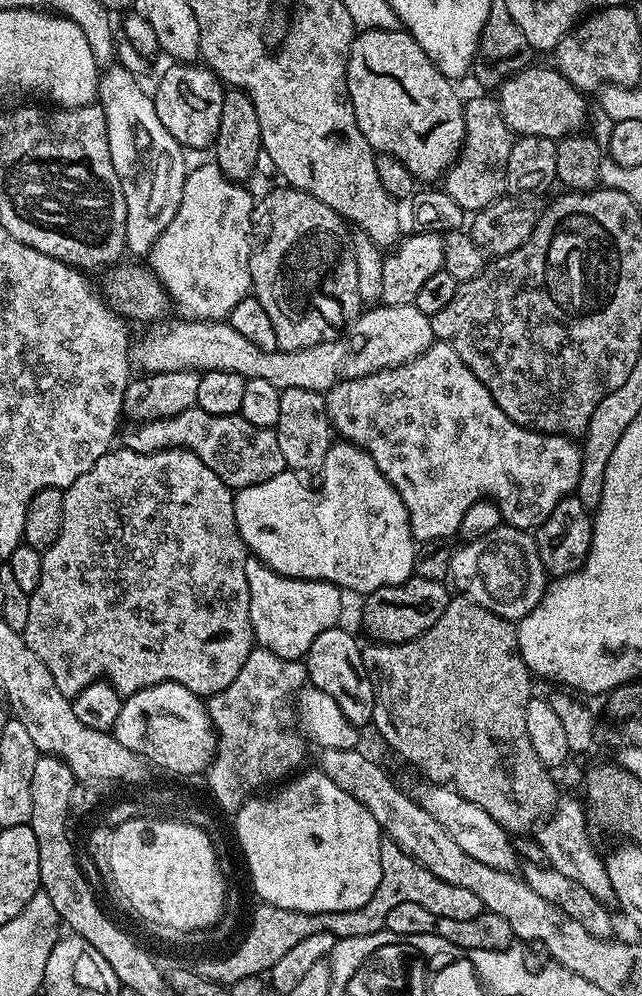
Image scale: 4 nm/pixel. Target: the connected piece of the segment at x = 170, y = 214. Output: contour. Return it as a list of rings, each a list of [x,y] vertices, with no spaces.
[[[112,66],[107,69],[108,72],[99,77],[98,80],[98,103],[100,109],[106,114],[106,134],[110,142],[110,162],[114,162],[114,174],[118,174],[118,182],[122,186],[122,198],[126,202],[126,238],[128,239],[126,248],[129,253],[140,256],[136,258],[147,257],[148,251],[154,246],[154,242],[158,238],[158,234],[162,234],[162,230],[166,230],[166,226],[170,226],[170,222],[174,218],[174,214],[178,214],[180,203],[182,202],[182,190],[184,189],[184,177],[186,175],[186,167],[184,168],[185,149],[180,147],[179,142],[170,134],[170,130],[166,130],[166,126],[162,126],[162,118],[158,118],[158,110],[156,109],[156,101],[146,89],[140,85],[140,80],[128,68],[116,68]]]

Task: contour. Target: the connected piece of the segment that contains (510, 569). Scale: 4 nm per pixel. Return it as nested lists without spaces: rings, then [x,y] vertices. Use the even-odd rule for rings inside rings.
[[[501,526],[490,534],[469,539],[465,544],[468,545],[453,551],[450,556],[450,580],[456,583],[460,591],[457,593],[513,622],[519,622],[540,604],[550,577],[544,570],[535,539],[525,529]]]

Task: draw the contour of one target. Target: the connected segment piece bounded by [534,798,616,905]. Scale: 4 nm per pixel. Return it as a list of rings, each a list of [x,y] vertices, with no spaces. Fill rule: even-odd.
[[[557,799],[556,807],[551,814],[535,829],[534,837],[536,836],[541,850],[544,851],[545,858],[543,859],[547,867],[558,870],[558,874],[566,874],[566,878],[590,890],[590,894],[594,894],[598,902],[611,905],[616,895],[610,882],[608,865],[602,856],[596,853],[596,848],[592,845],[591,838],[588,837],[587,824],[590,824],[590,820],[586,815],[585,805],[579,799],[577,800]]]

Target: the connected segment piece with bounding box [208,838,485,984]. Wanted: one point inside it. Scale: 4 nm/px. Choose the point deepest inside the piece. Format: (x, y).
(277, 930)

